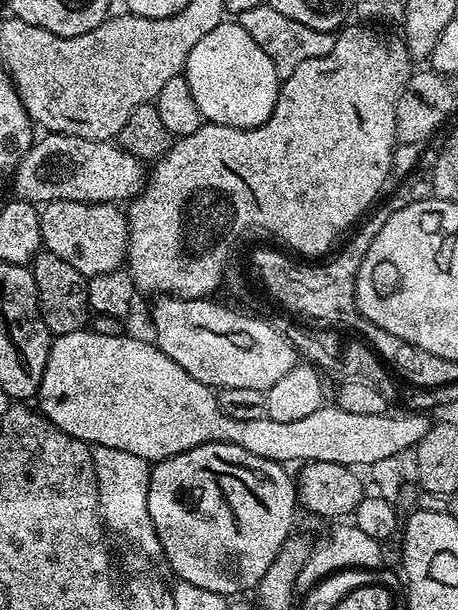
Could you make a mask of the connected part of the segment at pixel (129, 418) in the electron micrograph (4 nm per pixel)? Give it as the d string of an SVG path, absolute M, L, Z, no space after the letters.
M89 328L81 329L75 333L63 333L55 336L50 342L50 354L48 355L48 363L44 367L44 379L40 379L40 387L36 398L37 408L52 424L60 427L60 431L80 435L82 440L91 447L95 445L116 447L116 451L129 451L131 455L140 455L140 459L151 463L175 457L184 451L192 451L192 447L200 447L213 441L219 441L220 443L232 443L236 447L244 447L244 451L248 451L251 455L260 455L260 459L268 459L279 463L287 463L286 461L298 461L297 463L323 461L324 463L340 463L351 467L359 467L358 465L369 467L380 463L380 459L405 454L405 449L406 452L413 450L414 446L420 443L420 439L424 439L424 435L430 430L432 424L431 418L429 416L426 418L422 413L402 413L399 417L393 417L393 412L390 411L380 415L355 415L353 411L339 409L337 404L334 403L323 404L322 408L312 411L312 415L308 415L304 419L295 419L292 423L276 423L276 419L268 416L260 419L231 419L229 415L224 415L224 411L220 411L218 394L211 386L192 379L192 375L188 375L188 371L184 371L184 367L180 367L180 363L168 359L168 355L164 355L164 351L160 351L157 344L147 341L141 341L140 338L129 337L129 335L120 337L116 335L96 335Z

